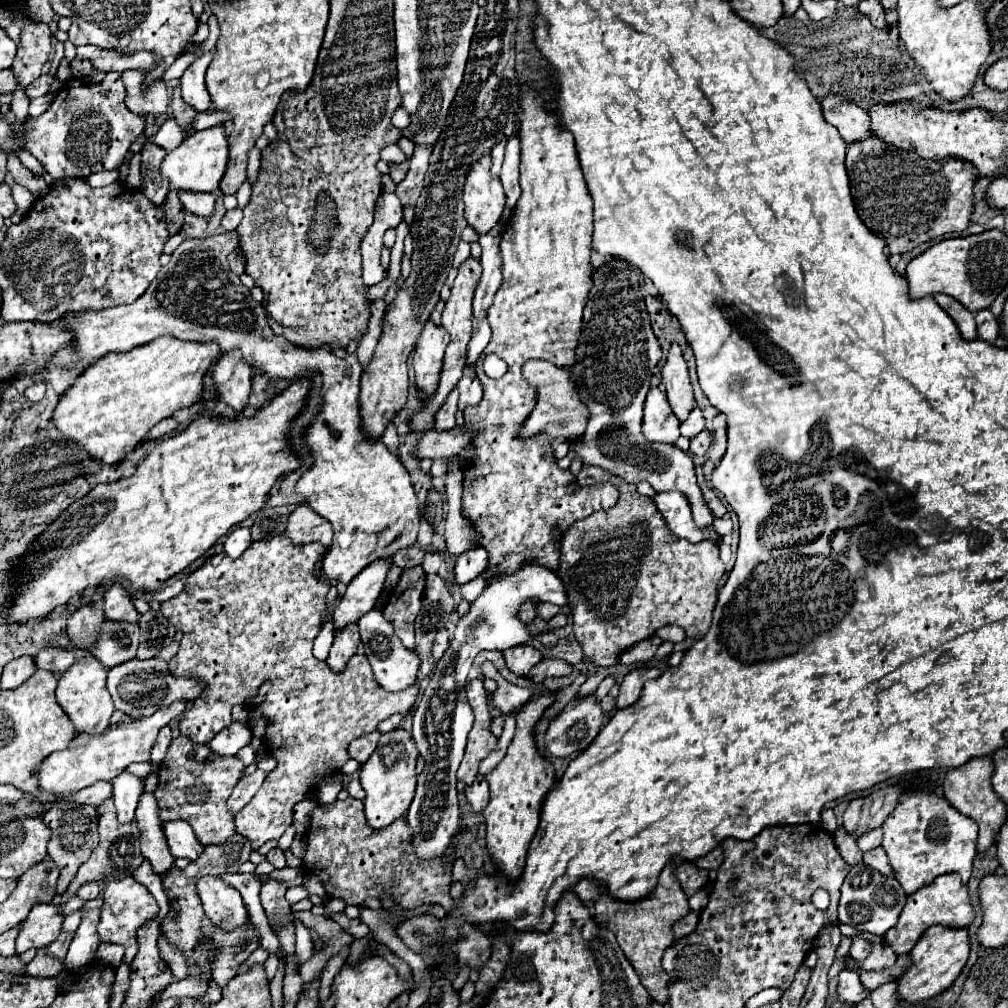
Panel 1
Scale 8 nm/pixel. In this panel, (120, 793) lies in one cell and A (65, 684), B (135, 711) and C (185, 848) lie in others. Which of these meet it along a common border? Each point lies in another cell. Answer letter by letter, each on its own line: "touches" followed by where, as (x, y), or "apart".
A: apart
B: apart
C: apart

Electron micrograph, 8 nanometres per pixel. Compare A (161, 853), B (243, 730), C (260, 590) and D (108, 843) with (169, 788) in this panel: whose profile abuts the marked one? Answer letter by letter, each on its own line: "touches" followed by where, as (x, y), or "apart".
A: touches (158, 806)
B: touches (218, 754)
C: touches (192, 740)
D: apart

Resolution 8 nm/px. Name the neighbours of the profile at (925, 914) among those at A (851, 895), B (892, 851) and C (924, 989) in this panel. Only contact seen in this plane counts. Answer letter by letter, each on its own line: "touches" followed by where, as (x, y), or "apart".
A: touches (898, 916)
B: touches (938, 876)
C: touches (933, 926)

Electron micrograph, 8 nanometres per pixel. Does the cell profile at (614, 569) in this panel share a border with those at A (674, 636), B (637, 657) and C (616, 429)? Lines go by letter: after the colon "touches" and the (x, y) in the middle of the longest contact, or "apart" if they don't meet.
A: touches (673, 625)
B: touches (633, 645)
C: touches (610, 473)

